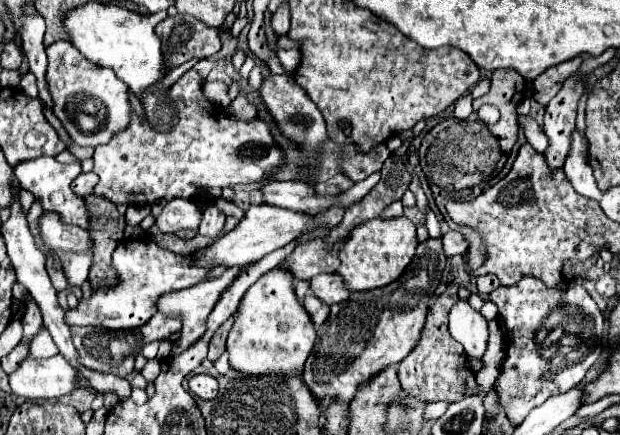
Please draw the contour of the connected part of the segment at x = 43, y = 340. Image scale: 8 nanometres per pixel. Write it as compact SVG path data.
M43 328L37 336L33 336L31 346L29 346L29 358L47 358L57 354L57 348L51 340L51 336L47 334L47 330Z

